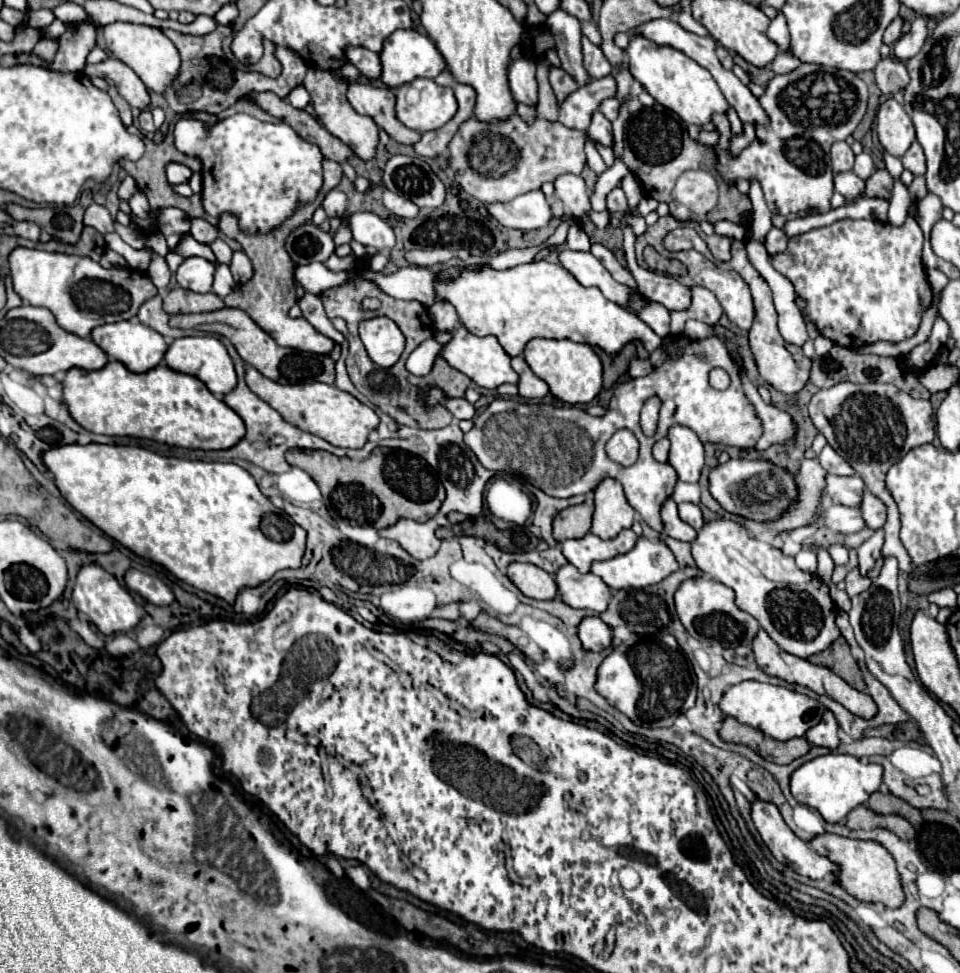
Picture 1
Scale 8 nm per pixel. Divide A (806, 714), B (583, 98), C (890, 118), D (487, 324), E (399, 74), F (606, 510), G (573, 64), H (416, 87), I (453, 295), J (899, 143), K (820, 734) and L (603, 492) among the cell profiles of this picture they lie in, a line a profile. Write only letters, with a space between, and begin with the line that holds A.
A
B
C J
D I
E
F L
G
H
K

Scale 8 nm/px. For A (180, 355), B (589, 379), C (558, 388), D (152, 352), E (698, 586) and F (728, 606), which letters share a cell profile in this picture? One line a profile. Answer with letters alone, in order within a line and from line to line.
A
B C
D
E F

